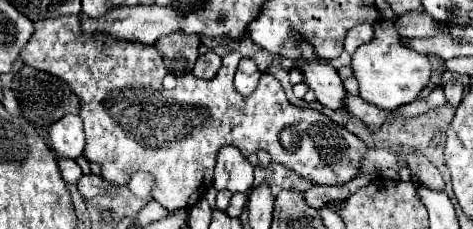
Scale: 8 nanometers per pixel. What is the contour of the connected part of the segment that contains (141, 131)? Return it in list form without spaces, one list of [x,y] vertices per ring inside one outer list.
[[[55,17],[35,23],[35,33],[31,43],[23,47],[21,59],[29,67],[69,81],[75,95],[81,97],[79,115],[85,125],[83,155],[89,163],[101,165],[101,177],[117,185],[127,185],[133,173],[145,171],[153,175],[153,199],[159,201],[167,211],[193,207],[211,189],[217,153],[225,145],[237,147],[245,157],[265,149],[273,161],[319,185],[343,185],[353,179],[367,149],[361,139],[357,139],[345,127],[333,123],[327,115],[315,109],[291,105],[281,83],[271,73],[261,75],[257,89],[249,97],[239,95],[233,87],[233,75],[239,63],[237,51],[231,51],[223,57],[223,65],[217,77],[211,81],[195,77],[191,83],[183,81],[183,85],[177,85],[175,89],[163,89],[163,57],[155,45],[143,45],[139,41],[117,39],[111,35],[87,35],[87,41],[83,41],[79,17]]]

